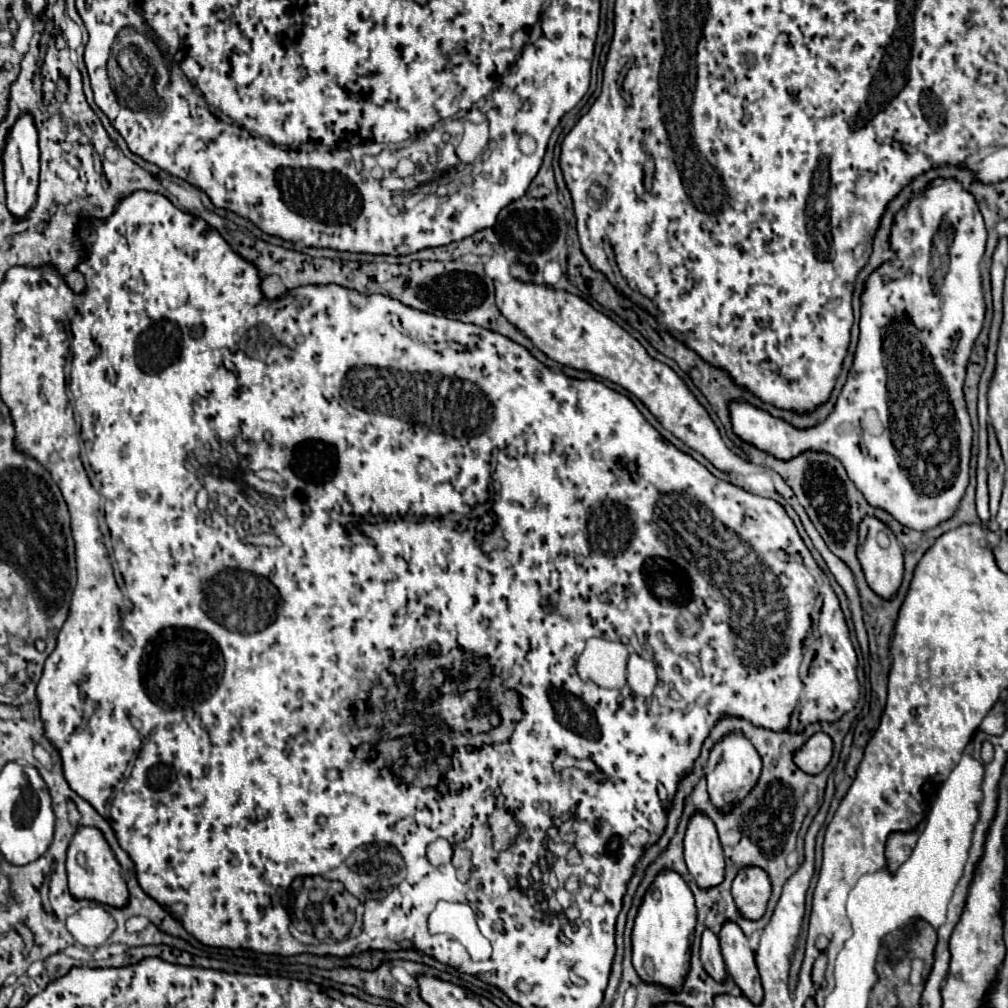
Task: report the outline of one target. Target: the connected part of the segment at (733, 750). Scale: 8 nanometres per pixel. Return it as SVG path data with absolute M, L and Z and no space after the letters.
M728 733L726 737L722 737L710 749L708 763L706 763L708 793L712 803L720 809L730 809L732 803L744 799L750 793L750 789L760 777L760 769L762 769L762 761L758 757L758 751L754 749L754 745L750 745L750 741L746 741L742 733Z

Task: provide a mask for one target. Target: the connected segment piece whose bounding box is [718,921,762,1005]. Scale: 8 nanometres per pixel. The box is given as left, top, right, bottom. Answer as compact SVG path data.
M724 921L718 933L718 939L720 939L720 949L722 949L722 957L728 973L738 983L742 993L752 1003L758 1005L762 1001L762 985L760 985L756 961L754 961L754 951L746 935L734 921Z

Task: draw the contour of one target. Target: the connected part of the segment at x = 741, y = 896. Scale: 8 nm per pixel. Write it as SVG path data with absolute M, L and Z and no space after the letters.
M740 869L732 883L732 895L738 911L746 919L760 919L770 899L770 879L764 869Z

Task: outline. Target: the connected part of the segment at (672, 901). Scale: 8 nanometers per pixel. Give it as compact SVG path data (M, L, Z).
M672 869L656 875L650 891L644 895L632 929L632 963L636 973L648 983L660 983L680 989L690 965L690 945L696 925L694 895L686 881Z

